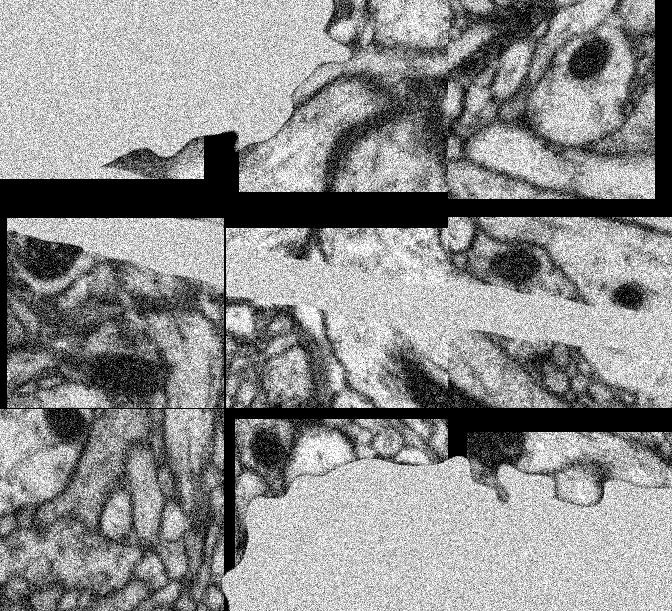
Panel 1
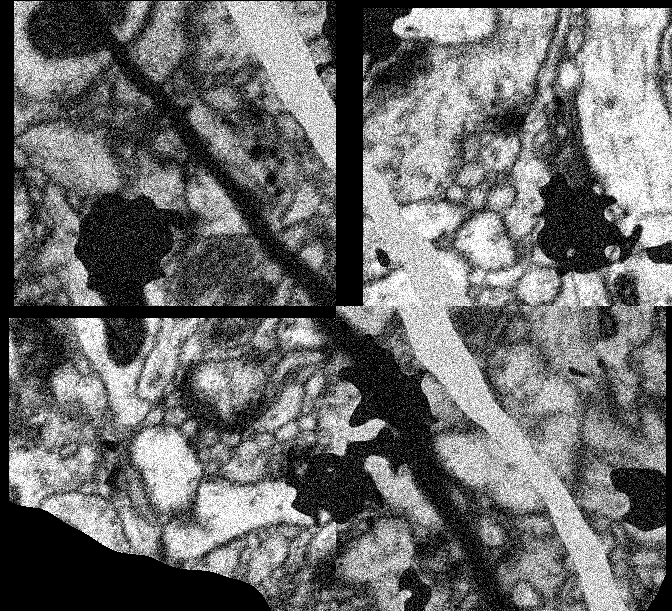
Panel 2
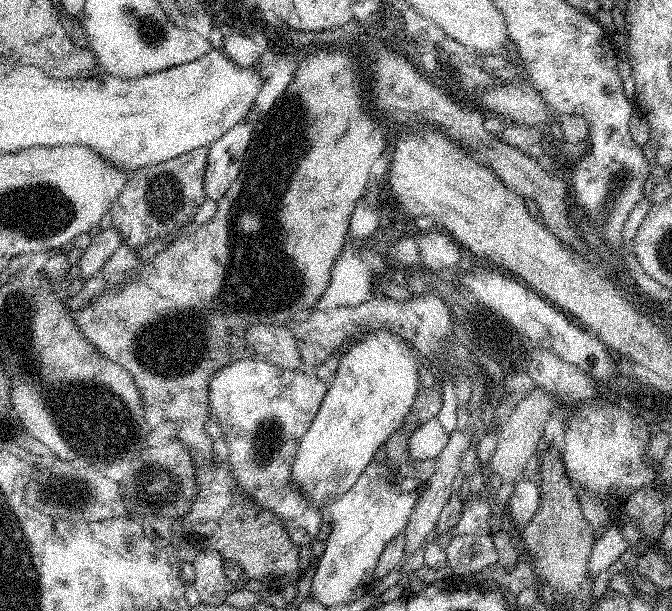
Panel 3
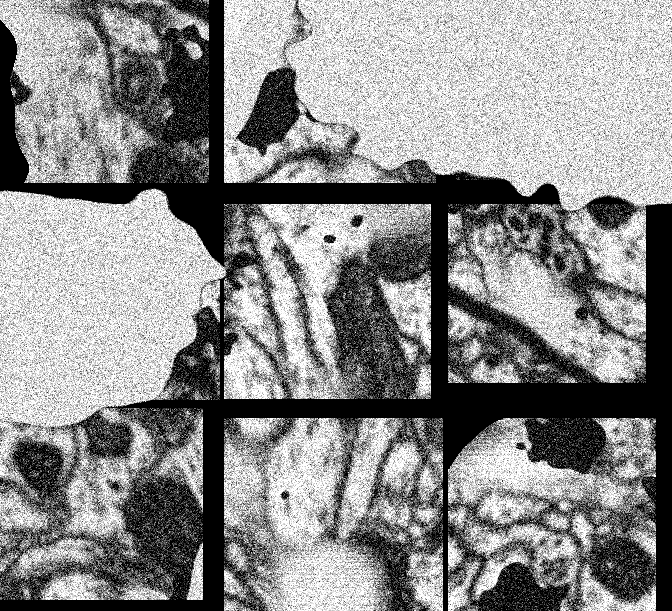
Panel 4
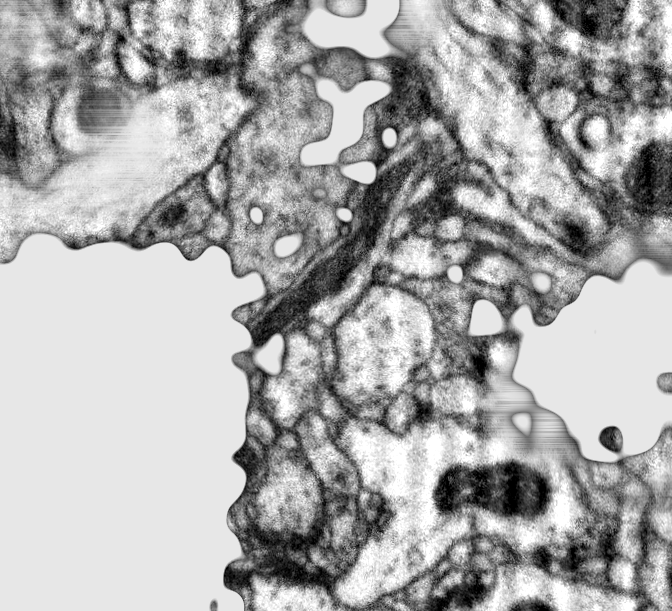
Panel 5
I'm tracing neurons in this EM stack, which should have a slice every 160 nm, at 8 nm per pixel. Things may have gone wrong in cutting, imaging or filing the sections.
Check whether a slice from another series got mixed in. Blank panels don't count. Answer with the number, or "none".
4

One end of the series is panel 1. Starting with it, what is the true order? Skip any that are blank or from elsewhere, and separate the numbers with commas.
1, 3, 5, 2

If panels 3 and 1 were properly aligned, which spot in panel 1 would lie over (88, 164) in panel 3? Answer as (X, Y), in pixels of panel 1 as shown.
(606, 242)

